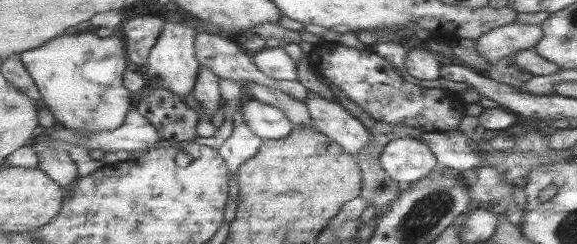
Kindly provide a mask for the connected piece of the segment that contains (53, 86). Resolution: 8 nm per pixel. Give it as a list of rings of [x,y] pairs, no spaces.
[[[117,28],[112,35],[102,38],[84,31],[75,35],[60,34],[42,46],[22,51],[19,57],[40,92],[43,106],[62,129],[80,135],[114,130],[134,107],[135,96],[122,82],[124,71],[130,66]]]

